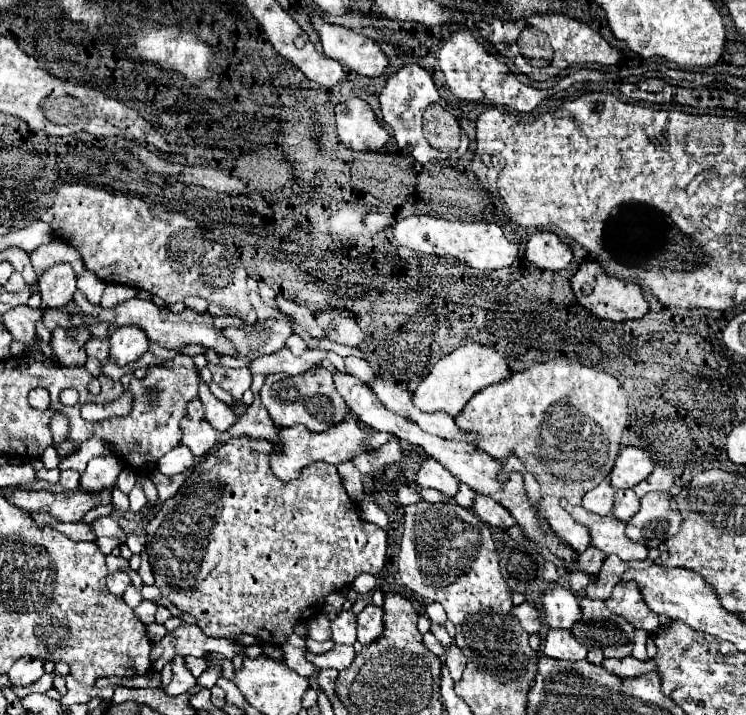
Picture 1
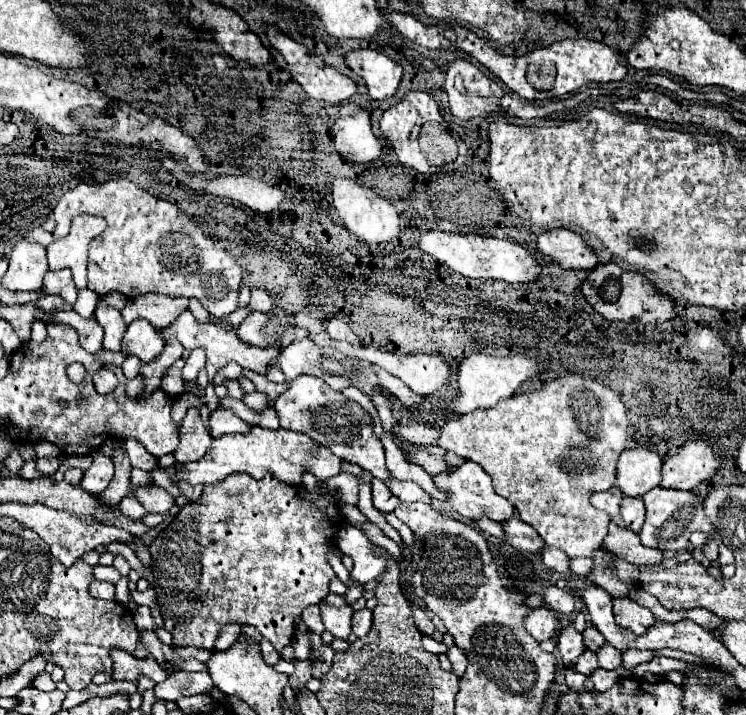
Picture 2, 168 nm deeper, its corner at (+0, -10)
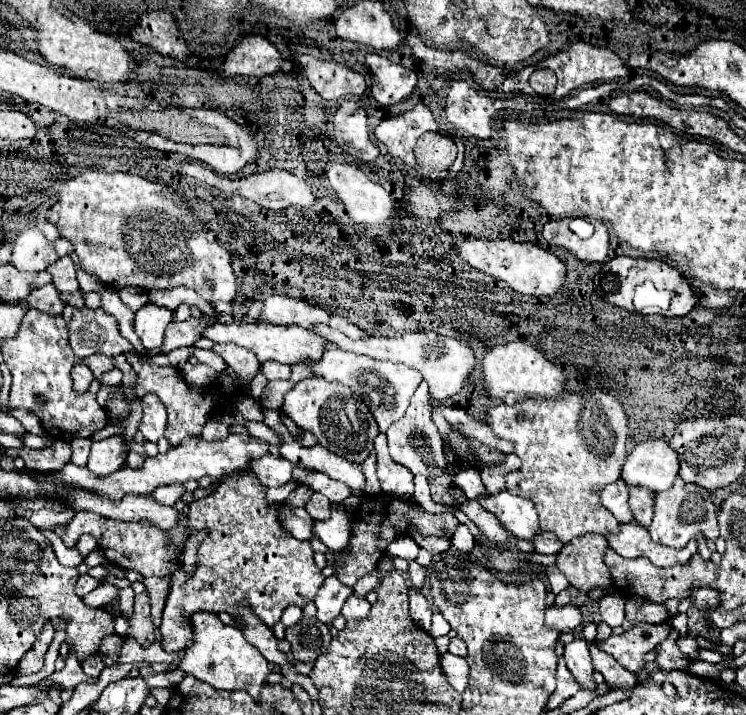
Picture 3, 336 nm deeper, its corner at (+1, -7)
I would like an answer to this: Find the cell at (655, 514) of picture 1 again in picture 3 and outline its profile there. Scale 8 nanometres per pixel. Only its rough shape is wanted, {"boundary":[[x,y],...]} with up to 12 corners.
{"boundary":[[678,476],[654,494],[648,532],[670,548],[718,540],[708,490]]}

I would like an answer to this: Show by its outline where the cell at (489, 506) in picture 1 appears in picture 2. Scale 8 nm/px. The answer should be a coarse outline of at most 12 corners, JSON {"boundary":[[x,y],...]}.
{"boundary":[[517,513],[503,523],[509,545],[539,553],[543,539]]}

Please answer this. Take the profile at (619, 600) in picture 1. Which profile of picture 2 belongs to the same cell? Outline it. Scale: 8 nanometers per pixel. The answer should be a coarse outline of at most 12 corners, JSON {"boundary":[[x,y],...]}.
{"boundary":[[613,599],[619,627],[643,635],[653,613],[631,599]]}

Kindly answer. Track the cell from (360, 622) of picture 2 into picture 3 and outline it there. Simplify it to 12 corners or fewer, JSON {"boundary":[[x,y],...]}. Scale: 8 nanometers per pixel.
{"boundary":[[350,596],[342,608],[346,620],[364,620],[372,604],[366,598]]}

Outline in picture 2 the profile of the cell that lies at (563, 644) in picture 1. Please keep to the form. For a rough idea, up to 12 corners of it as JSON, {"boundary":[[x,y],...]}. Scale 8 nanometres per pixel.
{"boundary":[[585,651],[575,671],[591,675],[599,667],[597,655],[593,651]]}

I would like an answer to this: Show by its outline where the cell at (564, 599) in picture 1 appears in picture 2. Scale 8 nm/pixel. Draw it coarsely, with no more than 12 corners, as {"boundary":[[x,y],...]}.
{"boundary":[[563,627],[557,649],[563,665],[571,667],[585,651],[581,633]]}

